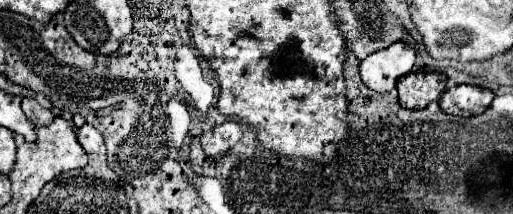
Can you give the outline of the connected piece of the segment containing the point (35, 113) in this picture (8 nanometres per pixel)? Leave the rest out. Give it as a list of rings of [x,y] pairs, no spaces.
[[[22,98],[22,110],[24,110],[24,114],[30,118],[30,122],[36,124],[36,126],[46,126],[46,124],[50,124],[52,118],[54,118],[54,114],[52,114],[48,108],[40,106],[40,104],[36,102],[36,98]]]

